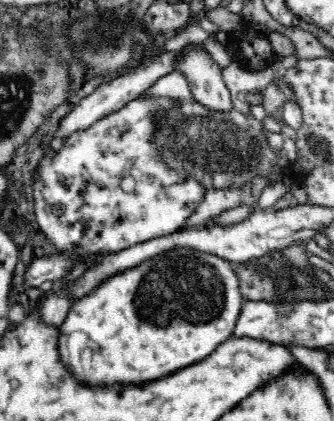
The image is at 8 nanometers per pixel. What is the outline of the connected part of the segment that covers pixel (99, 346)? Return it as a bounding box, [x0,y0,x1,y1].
[58,248,244,384]

